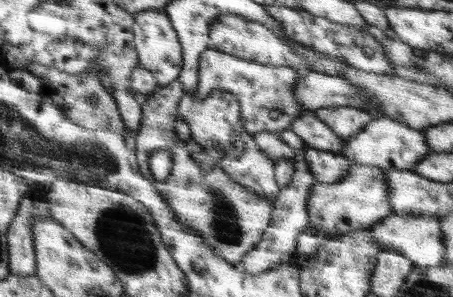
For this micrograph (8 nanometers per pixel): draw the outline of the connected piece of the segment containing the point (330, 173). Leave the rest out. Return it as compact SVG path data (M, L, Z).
M308 146L307 149L303 149L303 152L318 183L329 185L339 183L351 169L349 160L341 154L312 149Z

